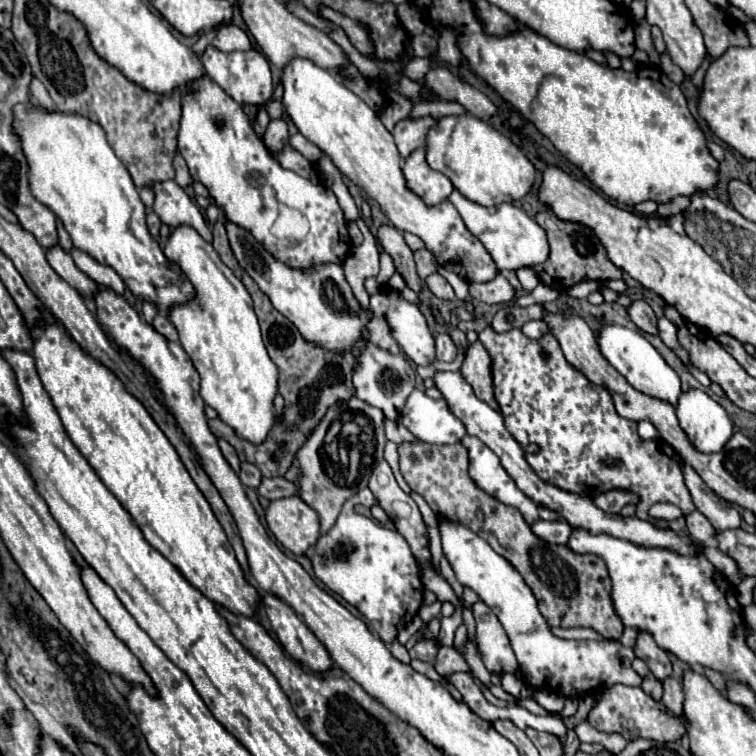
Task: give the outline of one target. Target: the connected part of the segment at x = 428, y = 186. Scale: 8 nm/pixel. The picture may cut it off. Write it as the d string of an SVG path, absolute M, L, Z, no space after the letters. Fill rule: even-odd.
M424 148L414 150L404 160L402 172L404 172L404 178L406 178L406 186L414 194L418 194L424 200L424 204L436 206L436 204L440 204L442 200L446 200L452 194L454 186L452 186L452 182L444 174L432 170L426 164L424 154L426 154Z

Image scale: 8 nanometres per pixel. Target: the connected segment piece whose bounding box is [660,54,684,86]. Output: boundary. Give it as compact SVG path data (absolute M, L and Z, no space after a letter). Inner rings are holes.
M662 54L660 56L662 58L662 64L660 64L660 68L664 70L664 74L672 80L672 82L676 82L678 86L684 82L684 72L670 60L670 56L668 54Z

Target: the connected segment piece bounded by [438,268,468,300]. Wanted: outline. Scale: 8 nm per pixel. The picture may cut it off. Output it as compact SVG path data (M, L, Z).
M440 268L438 272L452 284L452 288L454 288L454 292L456 292L456 296L458 296L460 300L466 300L466 298L468 298L468 282L466 282L464 278L460 278L458 274L448 272L448 270L444 270L444 268Z

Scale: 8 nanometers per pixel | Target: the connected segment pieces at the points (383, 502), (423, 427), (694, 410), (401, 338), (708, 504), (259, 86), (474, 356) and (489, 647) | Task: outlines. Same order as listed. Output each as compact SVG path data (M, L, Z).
M382 460L372 476L370 476L370 490L376 496L378 504L390 514L392 522L396 524L398 532L408 540L412 554L424 566L430 564L430 550L428 550L428 536L422 516L418 512L416 502L398 486L392 468L386 460Z
M414 390L410 394L400 422L418 440L428 444L456 444L466 434L464 422L450 412L446 400L434 400L422 390Z
M688 390L680 396L678 400L678 406L676 406L676 416L680 420L680 428L686 432L690 444L698 450L698 452L704 452L704 454L714 454L714 452L720 452L726 442L732 438L734 434L734 424L732 420L728 418L726 410L714 402L706 392L702 390Z
M384 288L380 290L378 294L374 294L370 298L370 310L374 312L374 316L382 316L388 320L390 328L392 328L392 336L396 338L396 342L400 344L400 348L404 350L404 354L414 362L414 364L420 364L420 366L426 366L434 360L434 338L428 330L428 324L422 316L422 312L418 310L416 304L410 304L406 302L400 292L396 290L390 290L390 288Z
M682 464L682 474L684 474L684 484L692 496L696 510L702 512L718 532L728 530L728 528L740 528L742 518L736 512L736 508L730 502L726 502L724 498L716 496L704 484L704 480L696 474L696 470L692 466Z
M206 48L202 54L202 64L206 74L228 94L232 96L238 104L252 104L252 106L262 106L270 100L272 96L272 74L268 60L258 52L258 50L246 50L246 52L220 52L214 48Z
M478 340L468 346L466 358L460 368L464 380L472 386L474 394L498 410L498 402L494 400L494 382L492 382L492 358L484 344Z
M476 602L472 612L476 618L476 644L486 670L498 676L514 674L518 670L518 662L498 618L484 602Z

